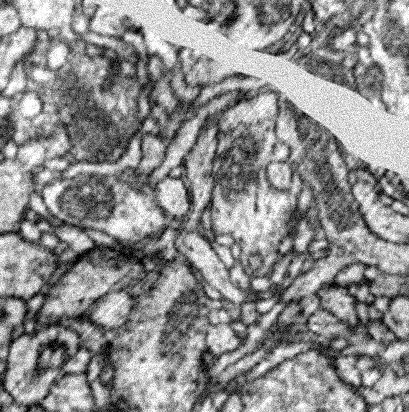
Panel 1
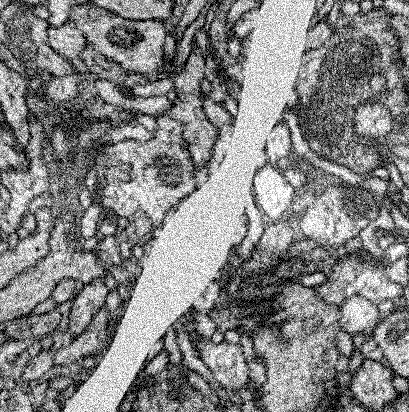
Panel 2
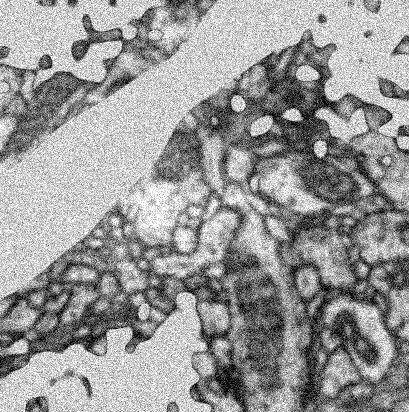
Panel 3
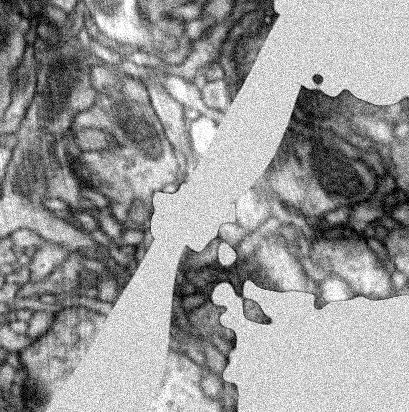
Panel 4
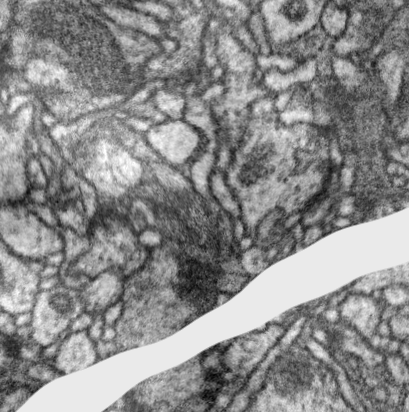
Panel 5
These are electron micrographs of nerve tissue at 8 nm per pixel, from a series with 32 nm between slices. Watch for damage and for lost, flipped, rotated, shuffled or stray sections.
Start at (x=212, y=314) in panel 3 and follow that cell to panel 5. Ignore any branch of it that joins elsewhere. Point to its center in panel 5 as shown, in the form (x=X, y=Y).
(x=241, y=359)

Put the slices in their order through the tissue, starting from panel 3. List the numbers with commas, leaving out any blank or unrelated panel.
3, 1, 4, 2, 5

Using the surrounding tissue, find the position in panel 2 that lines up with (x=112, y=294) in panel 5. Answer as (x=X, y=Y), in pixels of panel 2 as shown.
(x=351, y=323)

